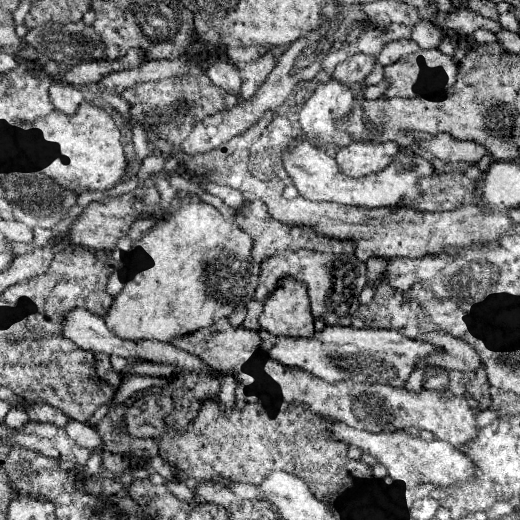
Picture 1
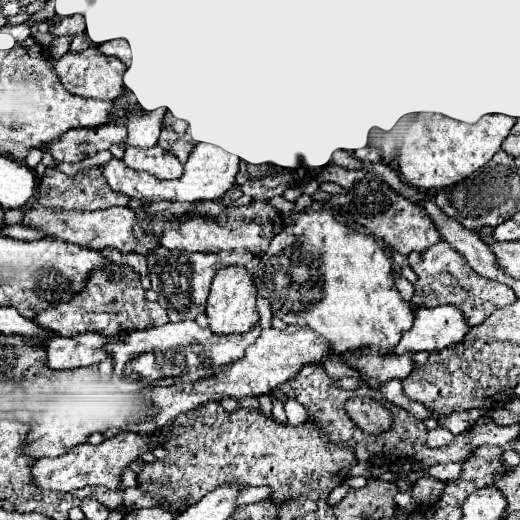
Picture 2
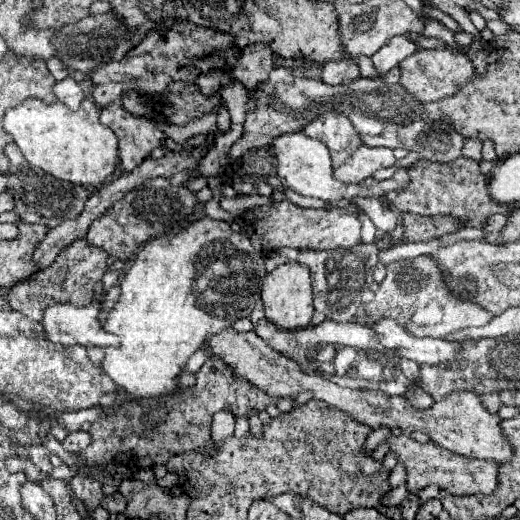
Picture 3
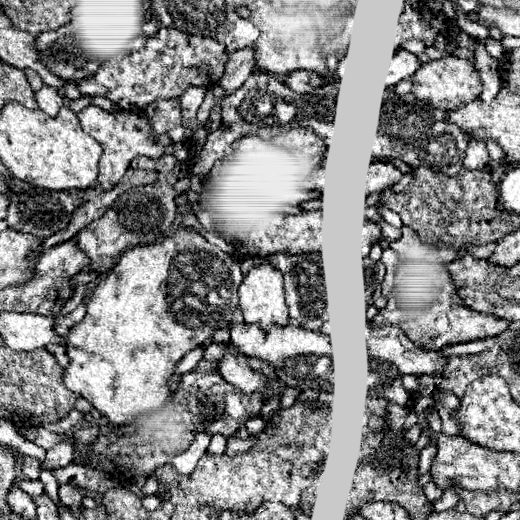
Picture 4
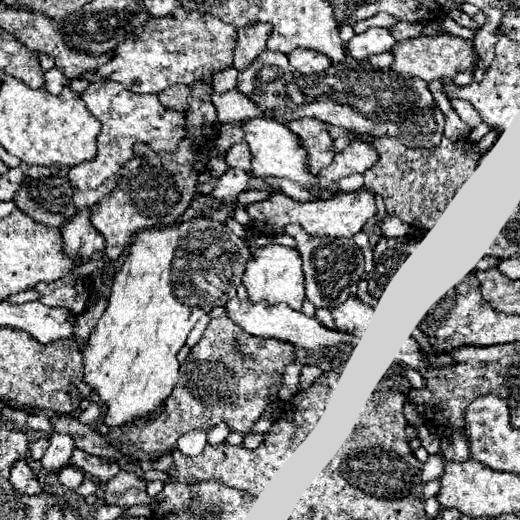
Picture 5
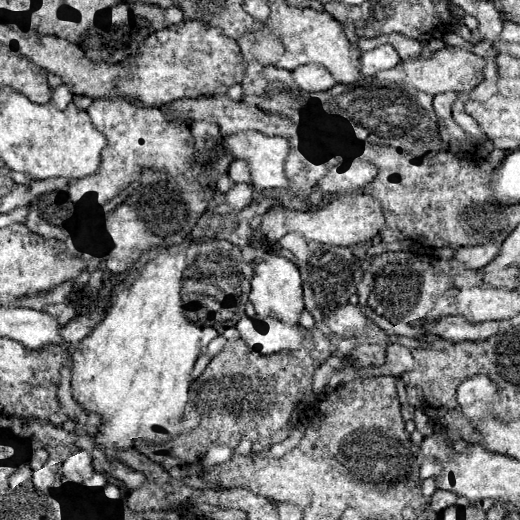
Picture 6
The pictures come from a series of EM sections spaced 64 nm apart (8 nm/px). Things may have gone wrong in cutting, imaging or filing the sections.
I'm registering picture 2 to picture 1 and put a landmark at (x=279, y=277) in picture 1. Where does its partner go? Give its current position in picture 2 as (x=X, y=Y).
(x=240, y=277)

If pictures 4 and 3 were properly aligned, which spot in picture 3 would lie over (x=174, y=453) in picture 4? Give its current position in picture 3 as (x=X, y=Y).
(x=198, y=445)

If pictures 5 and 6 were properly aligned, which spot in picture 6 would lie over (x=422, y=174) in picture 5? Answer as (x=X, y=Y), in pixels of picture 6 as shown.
(x=427, y=190)

